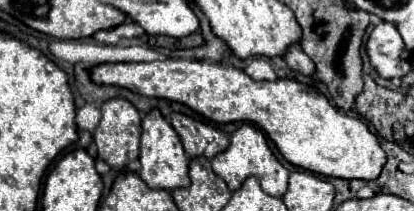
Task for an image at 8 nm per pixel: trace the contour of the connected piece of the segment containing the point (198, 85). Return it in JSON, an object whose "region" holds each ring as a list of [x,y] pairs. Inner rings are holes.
{"region":[[[187,59],[103,63],[93,67],[91,79],[97,85],[119,85],[145,97],[185,103],[218,125],[233,121],[249,121],[259,125],[291,165],[325,177],[373,181],[381,175],[387,163],[385,149],[361,119],[337,111],[323,93],[295,79],[255,81],[245,71],[235,67]]]}

